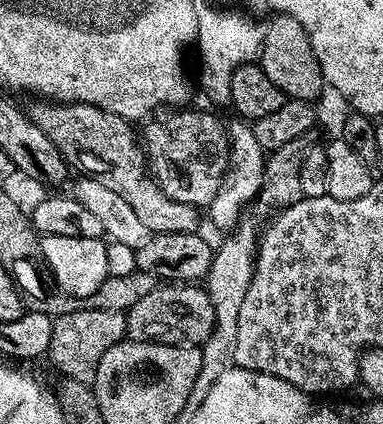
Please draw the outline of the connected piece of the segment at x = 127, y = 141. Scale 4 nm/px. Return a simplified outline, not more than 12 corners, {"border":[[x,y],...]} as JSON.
{"border":[[34,100],[32,124],[120,192],[151,234],[199,229],[199,207],[148,173],[127,119]]}

